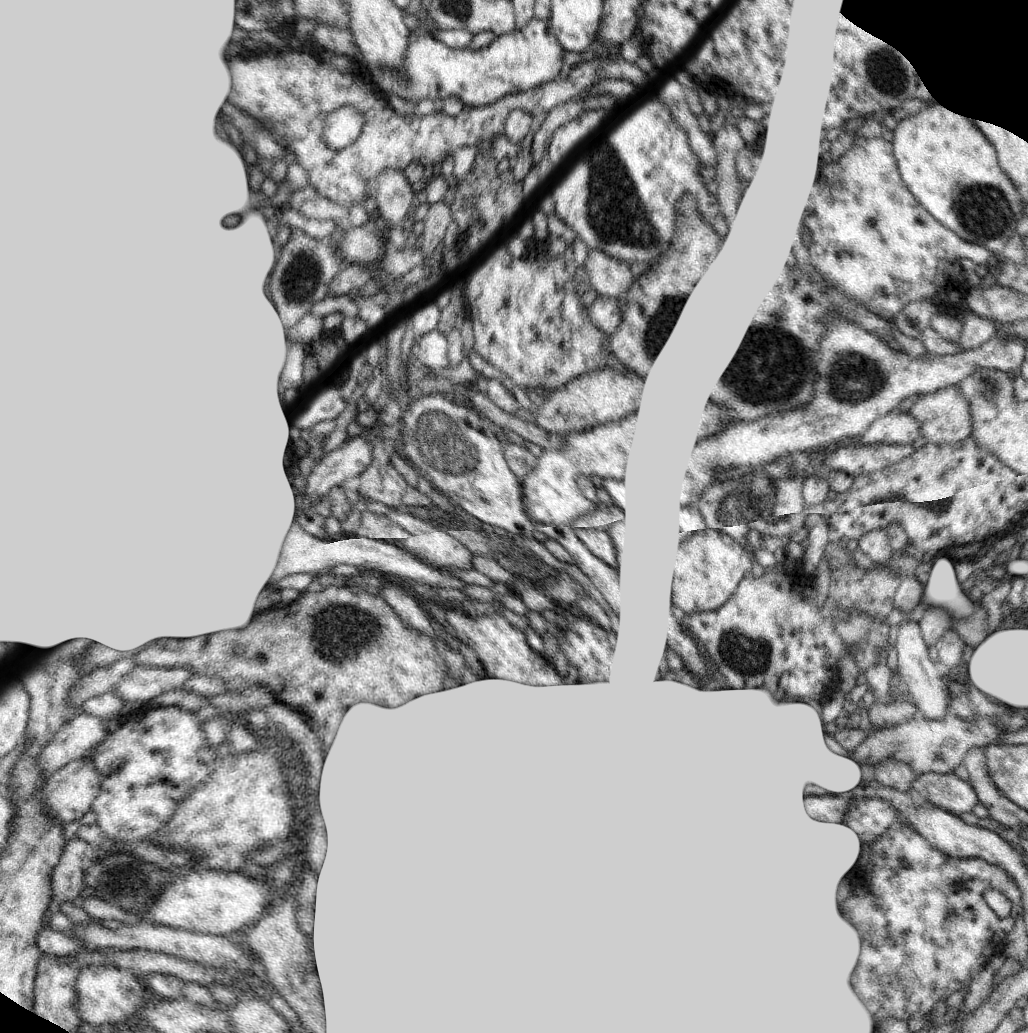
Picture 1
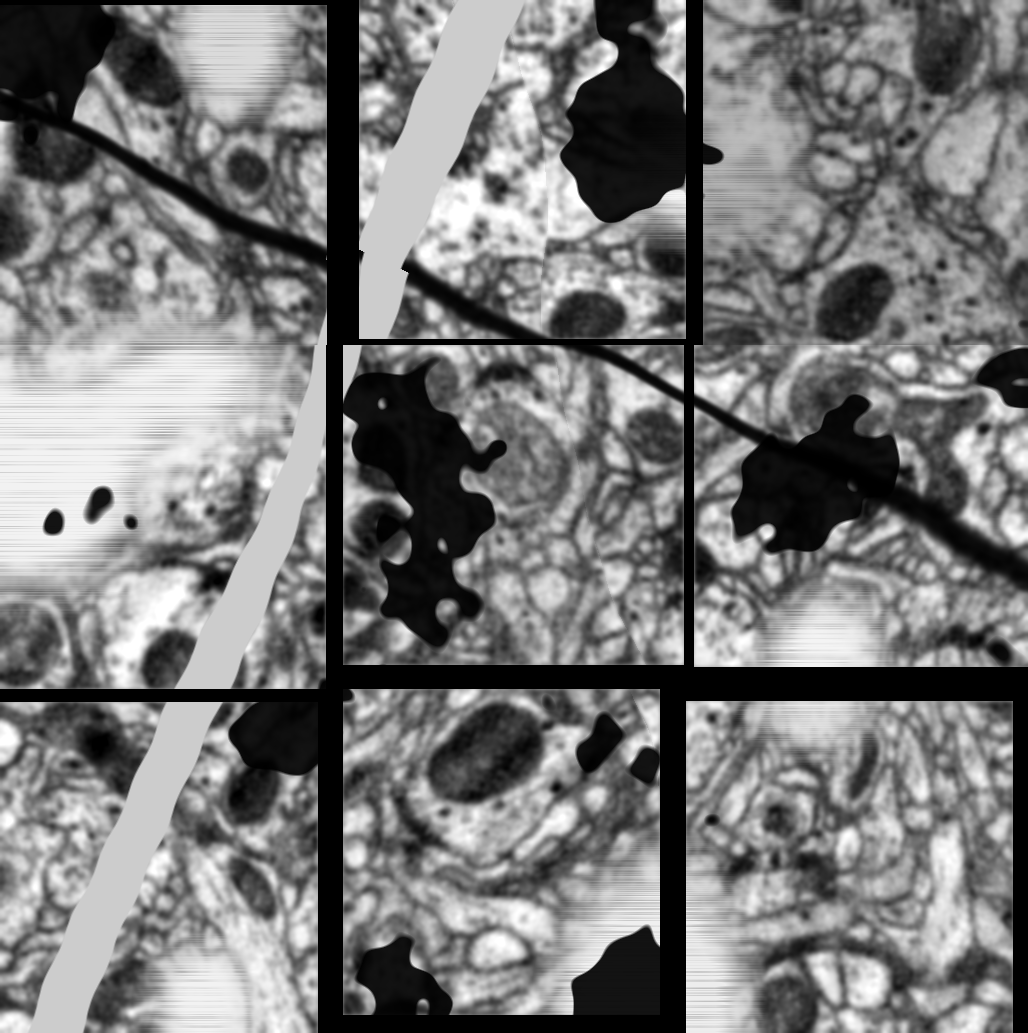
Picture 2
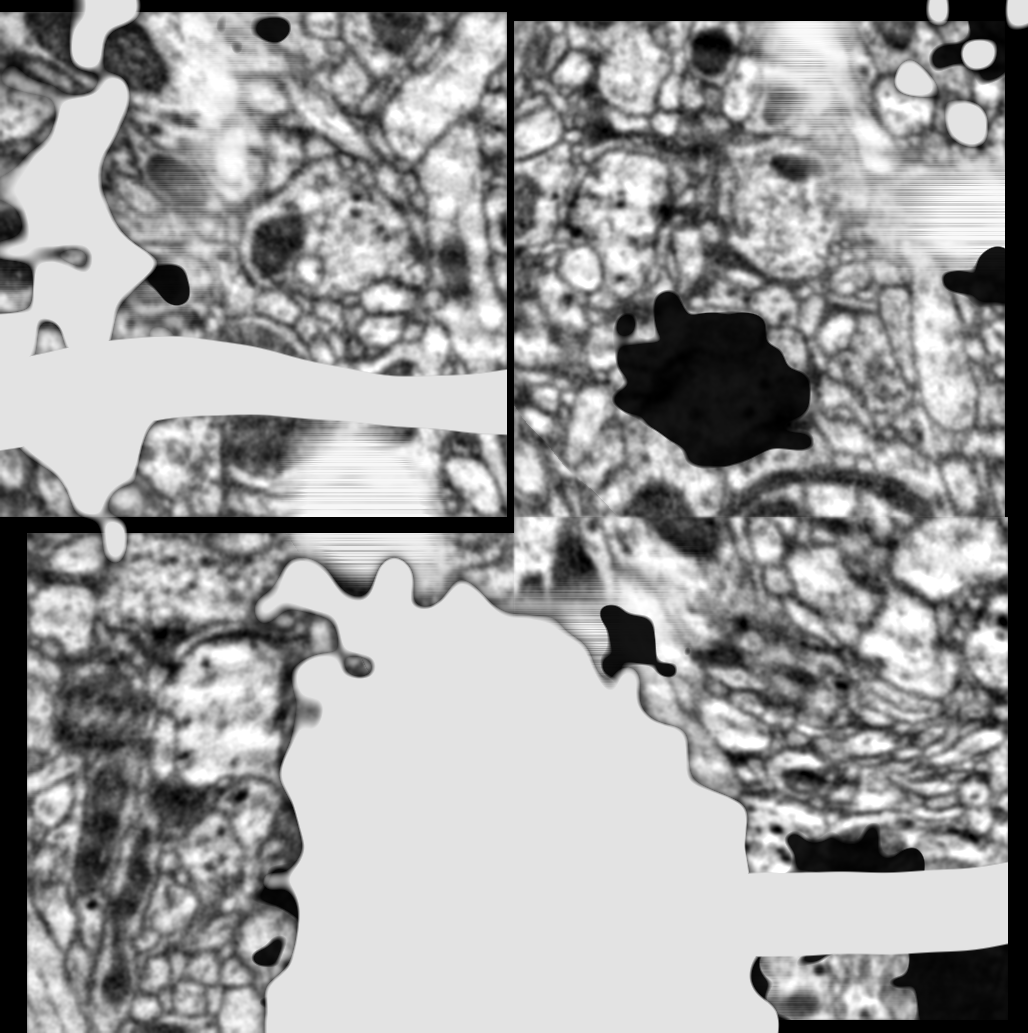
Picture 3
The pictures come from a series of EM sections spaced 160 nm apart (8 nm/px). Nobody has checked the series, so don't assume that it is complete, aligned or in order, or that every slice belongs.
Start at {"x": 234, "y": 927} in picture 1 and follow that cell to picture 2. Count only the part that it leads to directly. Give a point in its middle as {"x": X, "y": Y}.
{"x": 491, "y": 950}

